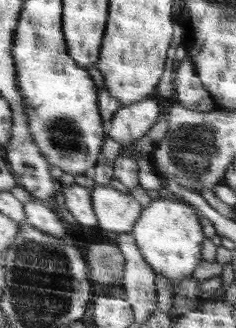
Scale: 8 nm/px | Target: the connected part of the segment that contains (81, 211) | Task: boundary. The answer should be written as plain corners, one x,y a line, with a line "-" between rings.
76,183
64,185
63,197
65,197
65,208
79,221
81,226
97,226
91,192
87,188

